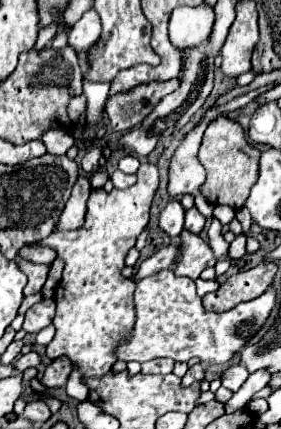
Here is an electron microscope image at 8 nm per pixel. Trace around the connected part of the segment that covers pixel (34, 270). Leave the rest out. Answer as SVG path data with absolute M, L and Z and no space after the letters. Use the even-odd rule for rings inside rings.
M16 257L16 263L18 267L28 275L28 285L24 287L24 295L34 295L34 293L40 293L42 285L46 283L48 279L48 273L50 273L50 265L38 265L38 263L32 263L24 257Z

